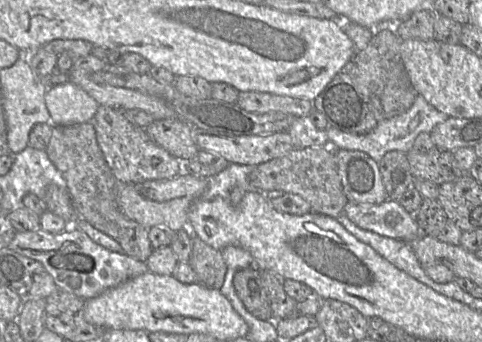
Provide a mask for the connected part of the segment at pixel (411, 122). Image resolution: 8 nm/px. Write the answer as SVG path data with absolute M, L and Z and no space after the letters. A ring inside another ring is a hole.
M421 95L416 97L413 105L405 113L391 119L380 122L371 132L364 135L356 135L342 132L334 128L327 128L329 147L350 151L362 151L379 163L383 156L391 151L407 154L413 149L414 141L420 133L430 133L435 126L449 118L448 115L438 111L429 104Z

